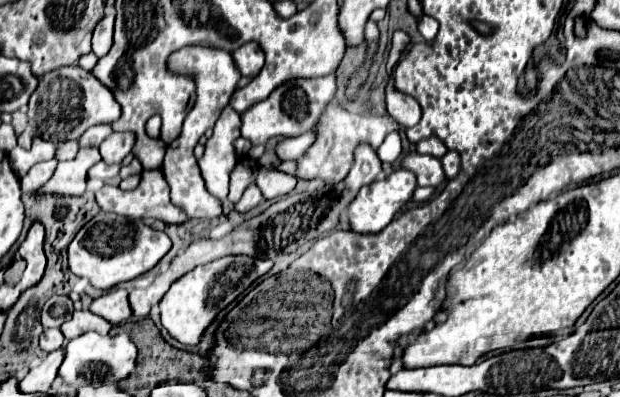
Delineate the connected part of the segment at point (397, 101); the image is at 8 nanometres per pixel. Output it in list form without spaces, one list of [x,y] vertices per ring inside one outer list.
[[[393,75],[385,85],[385,103],[387,103],[387,113],[407,128],[413,127],[421,119],[421,107],[417,99],[413,99],[403,91],[397,91]]]

